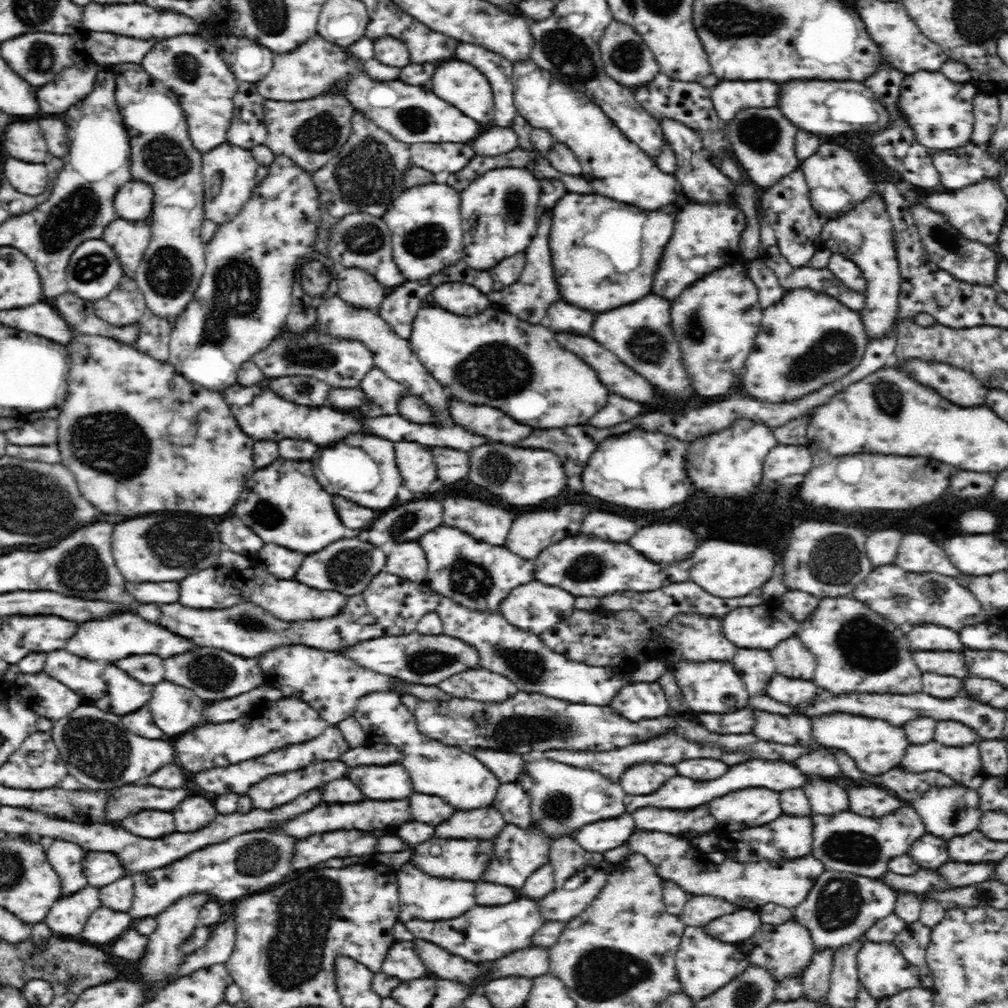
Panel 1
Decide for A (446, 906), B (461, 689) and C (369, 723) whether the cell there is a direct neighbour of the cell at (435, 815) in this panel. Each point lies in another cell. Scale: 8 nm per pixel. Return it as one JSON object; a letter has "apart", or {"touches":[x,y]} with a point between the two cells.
{"A":"apart","B":"apart","C":{"touches":[439,797]}}

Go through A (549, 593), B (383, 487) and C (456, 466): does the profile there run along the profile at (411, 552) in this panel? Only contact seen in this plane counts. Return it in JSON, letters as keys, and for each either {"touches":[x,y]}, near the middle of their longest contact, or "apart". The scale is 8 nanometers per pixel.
{"A":"apart","B":"apart","C":"apart"}

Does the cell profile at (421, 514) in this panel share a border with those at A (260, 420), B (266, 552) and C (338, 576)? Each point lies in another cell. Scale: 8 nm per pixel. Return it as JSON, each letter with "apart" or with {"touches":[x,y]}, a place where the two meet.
{"A":"apart","B":"apart","C":{"touches":[368,541]}}

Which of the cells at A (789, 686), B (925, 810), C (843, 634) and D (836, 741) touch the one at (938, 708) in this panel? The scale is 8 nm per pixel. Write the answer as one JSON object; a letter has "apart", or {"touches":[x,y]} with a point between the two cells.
{"A":{"touches":[813,701]},"B":"apart","C":{"touches":[869,693]},"D":{"touches":[861,715]}}

